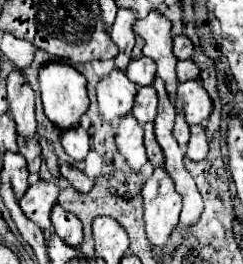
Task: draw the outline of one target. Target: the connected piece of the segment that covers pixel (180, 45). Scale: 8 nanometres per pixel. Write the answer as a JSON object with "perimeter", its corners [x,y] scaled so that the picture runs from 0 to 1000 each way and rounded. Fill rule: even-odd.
{"perimeter":[[[757,129],[716,136],[716,212],[733,227],[774,227],[790,212],[790,189],[798,189],[798,174],[774,136],[757,136]]]}

